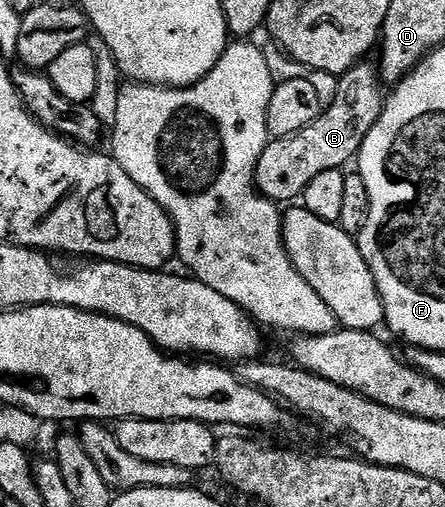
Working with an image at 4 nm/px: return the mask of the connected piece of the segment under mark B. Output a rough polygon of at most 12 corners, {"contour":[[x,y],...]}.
{"contour":[[357,63],[296,136],[268,139],[260,196],[280,206],[358,157],[385,103],[379,69]]}

